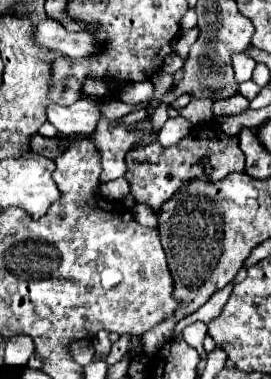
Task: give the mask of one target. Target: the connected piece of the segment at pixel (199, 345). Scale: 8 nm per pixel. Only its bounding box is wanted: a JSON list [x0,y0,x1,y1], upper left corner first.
[182,322,207,359]

